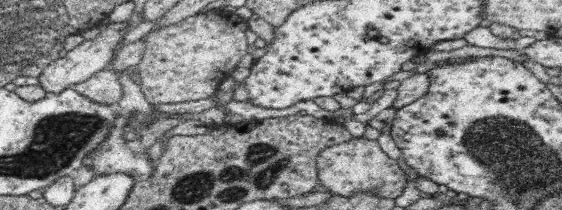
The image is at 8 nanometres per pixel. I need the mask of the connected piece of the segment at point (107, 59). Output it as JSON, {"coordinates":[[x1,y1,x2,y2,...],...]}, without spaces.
{"coordinates":[[127,22,108,23,107,28,94,40,85,40,73,50,63,52,61,56,58,56,51,63,45,64,44,70,37,78,38,85,46,93,60,94,63,90,75,88,78,84,93,77,97,72,109,68,112,56,114,56,114,48,122,40,126,26,128,26]]}

